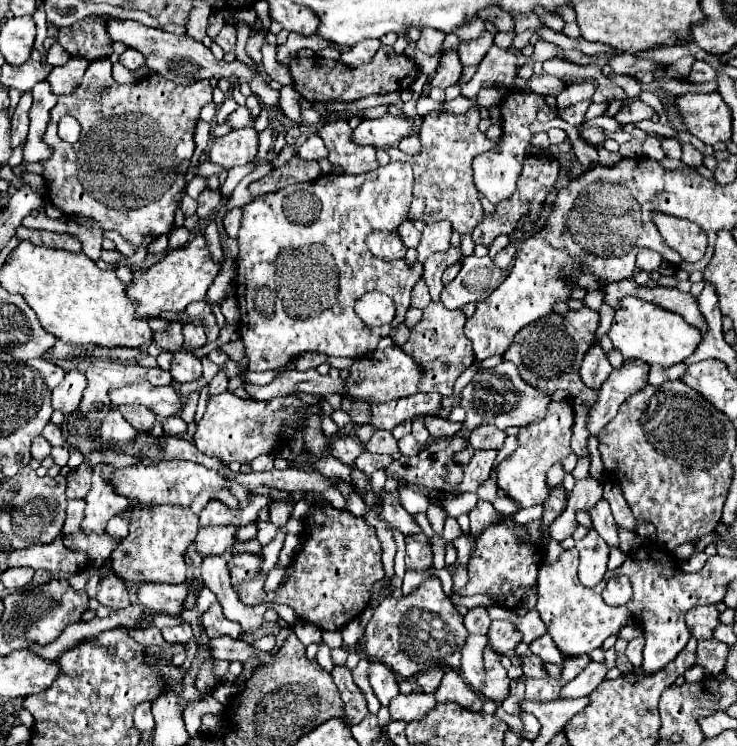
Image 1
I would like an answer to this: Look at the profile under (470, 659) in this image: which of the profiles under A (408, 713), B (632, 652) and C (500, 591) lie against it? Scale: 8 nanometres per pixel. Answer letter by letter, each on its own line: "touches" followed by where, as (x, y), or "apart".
A: apart
B: apart
C: apart

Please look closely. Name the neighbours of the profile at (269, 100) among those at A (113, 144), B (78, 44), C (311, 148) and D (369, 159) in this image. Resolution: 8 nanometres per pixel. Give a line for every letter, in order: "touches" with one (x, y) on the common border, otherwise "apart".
A: touches (176, 82)
B: touches (108, 30)
C: apart
D: apart

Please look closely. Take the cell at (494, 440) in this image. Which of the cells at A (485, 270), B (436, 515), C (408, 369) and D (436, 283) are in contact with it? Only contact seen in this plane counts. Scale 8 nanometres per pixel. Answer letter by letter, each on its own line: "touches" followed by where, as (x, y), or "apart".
A: apart
B: apart
C: apart
D: apart

